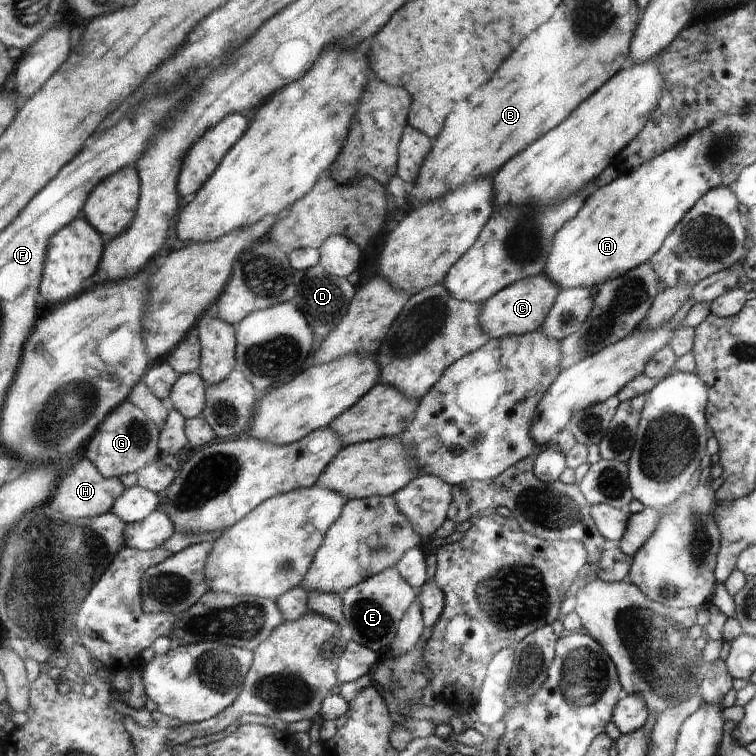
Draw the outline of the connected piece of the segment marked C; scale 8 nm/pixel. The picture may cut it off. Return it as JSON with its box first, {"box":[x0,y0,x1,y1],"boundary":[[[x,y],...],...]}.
{"box":[482,272,562,339],"boundary":[[[546,272],[505,287],[483,304],[482,326],[490,339],[504,339],[539,330],[547,321],[562,288]]]}

